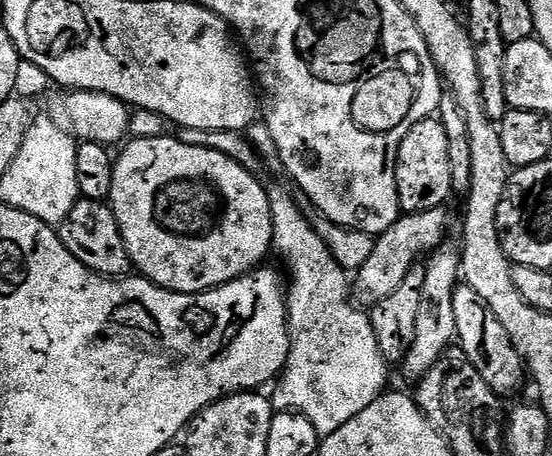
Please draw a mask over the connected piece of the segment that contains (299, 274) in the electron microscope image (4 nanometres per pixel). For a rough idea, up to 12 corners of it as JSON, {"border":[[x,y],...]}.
{"border":[[266,184],[291,271],[275,411],[327,438],[386,390],[370,316],[290,193]]}

